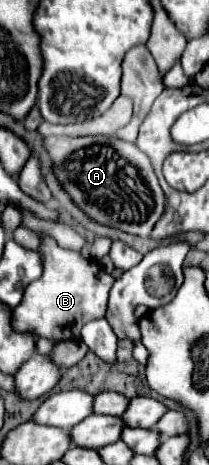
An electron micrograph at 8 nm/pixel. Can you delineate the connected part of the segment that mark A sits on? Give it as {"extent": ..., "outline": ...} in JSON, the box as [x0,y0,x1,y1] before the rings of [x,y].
{"extent":[46,135,166,235],"outline":[[[116,135],[96,137],[46,137],[46,149],[54,159],[54,169],[82,211],[94,221],[122,229],[132,235],[150,235],[154,223],[166,209],[164,191],[152,169],[150,157],[136,143],[126,143]]]}

